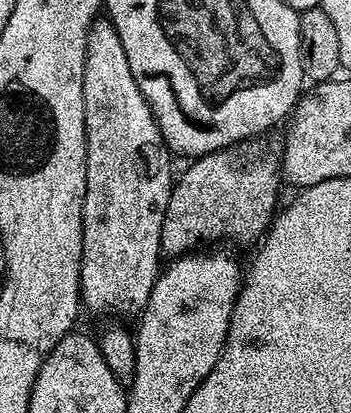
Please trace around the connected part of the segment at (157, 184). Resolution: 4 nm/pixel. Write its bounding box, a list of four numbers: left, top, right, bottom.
[79,17,173,316]

